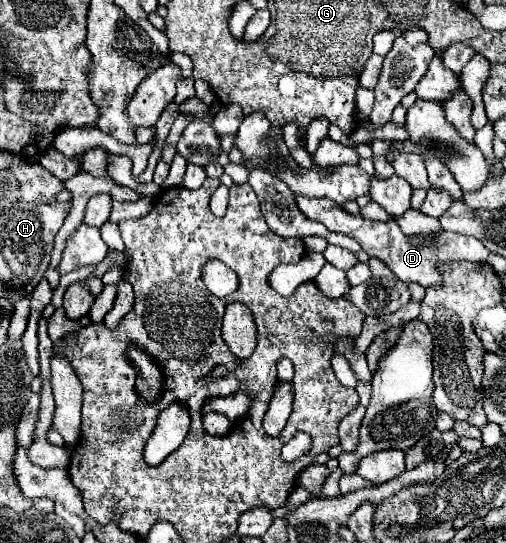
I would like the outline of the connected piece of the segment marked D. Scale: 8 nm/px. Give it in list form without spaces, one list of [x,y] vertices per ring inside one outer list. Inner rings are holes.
[[[296,197],[296,201],[298,201],[298,209],[308,219],[324,223],[328,231],[342,233],[356,239],[370,257],[380,257],[380,261],[384,261],[394,271],[394,275],[404,283],[418,283],[422,287],[428,287],[440,281],[440,271],[434,265],[436,261],[460,261],[460,259],[486,261],[488,259],[488,249],[484,249],[484,245],[472,237],[464,237],[464,235],[448,233],[448,231],[442,231],[436,237],[406,237],[394,219],[386,223],[370,221],[370,219],[364,219],[362,215],[350,215],[340,205],[326,199]]]

